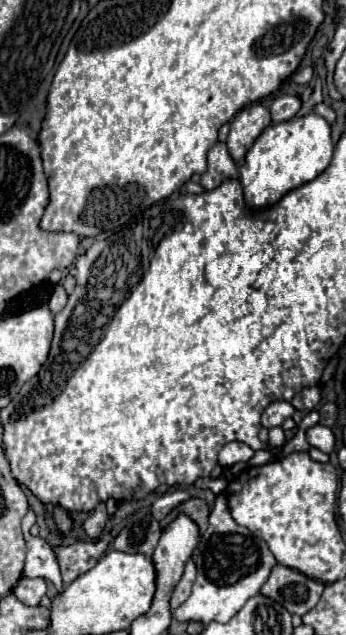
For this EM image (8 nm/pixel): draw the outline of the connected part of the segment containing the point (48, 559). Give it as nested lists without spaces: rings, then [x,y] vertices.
[[[29,511],[29,515],[23,519],[23,531],[25,531],[25,539],[27,539],[27,563],[25,563],[23,575],[51,579],[55,583],[57,591],[61,591],[63,581],[61,581],[61,573],[59,573],[57,559],[53,555],[53,549],[43,537],[33,537],[29,533],[29,525],[33,525],[33,523],[35,523],[35,515],[33,515],[33,511]]]

